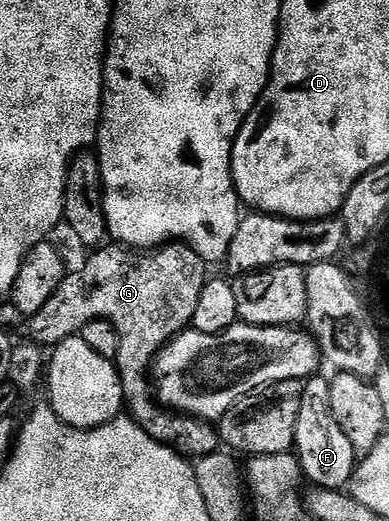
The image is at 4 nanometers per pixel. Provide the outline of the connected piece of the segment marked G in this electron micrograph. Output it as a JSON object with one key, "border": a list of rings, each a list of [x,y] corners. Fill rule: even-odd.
{"border":[[[109,243],[98,248],[85,261],[85,266],[78,273],[66,272],[63,283],[59,283],[59,291],[51,295],[51,299],[39,312],[28,318],[29,333],[34,342],[44,342],[44,337],[53,333],[53,321],[77,321],[84,323],[103,319],[109,321],[115,331],[119,331],[119,355],[116,359],[117,374],[121,377],[121,386],[125,396],[124,408],[135,424],[143,427],[151,439],[169,446],[186,459],[206,457],[218,452],[219,433],[210,422],[200,421],[198,417],[189,417],[185,413],[178,413],[165,408],[155,396],[154,386],[151,384],[150,369],[157,353],[170,339],[184,333],[193,324],[195,307],[199,304],[199,295],[203,291],[207,280],[207,262],[198,255],[192,247],[184,243],[166,243],[155,249],[142,251],[126,247],[120,243]]]}

